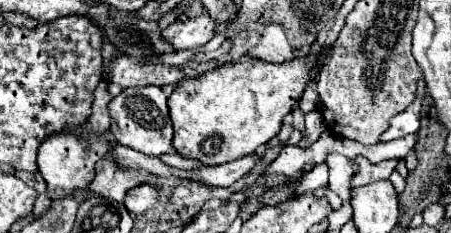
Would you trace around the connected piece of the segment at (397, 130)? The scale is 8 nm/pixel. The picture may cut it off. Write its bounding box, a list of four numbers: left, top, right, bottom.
[380,82,424,142]

